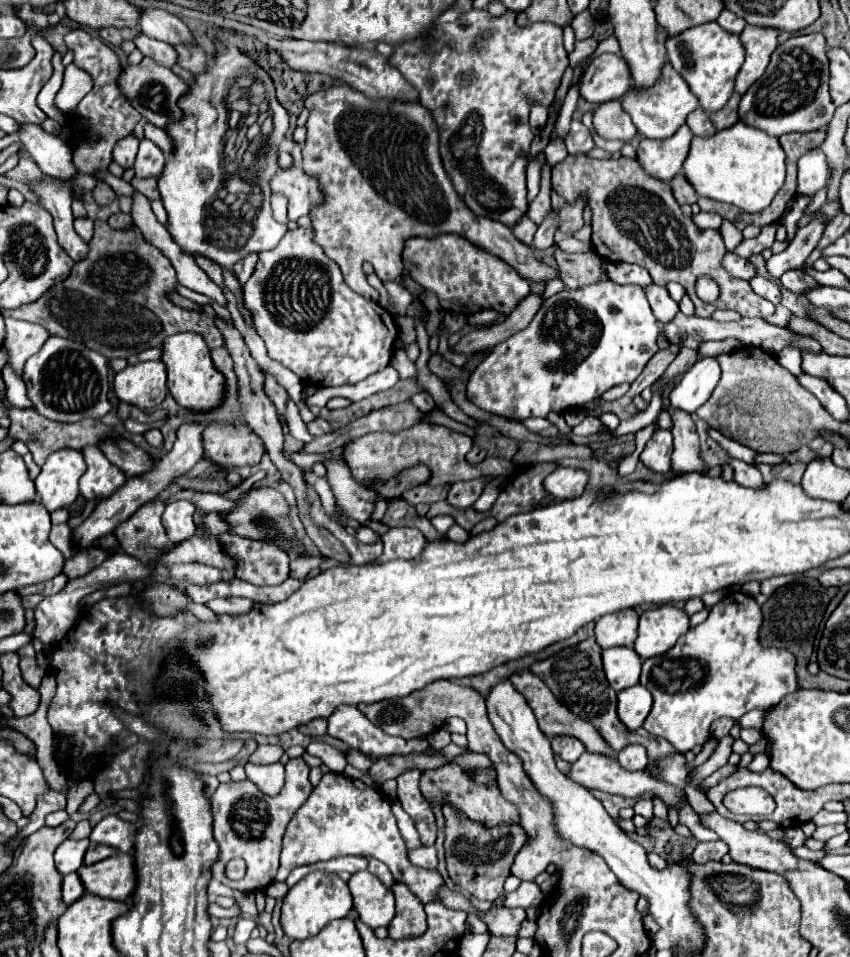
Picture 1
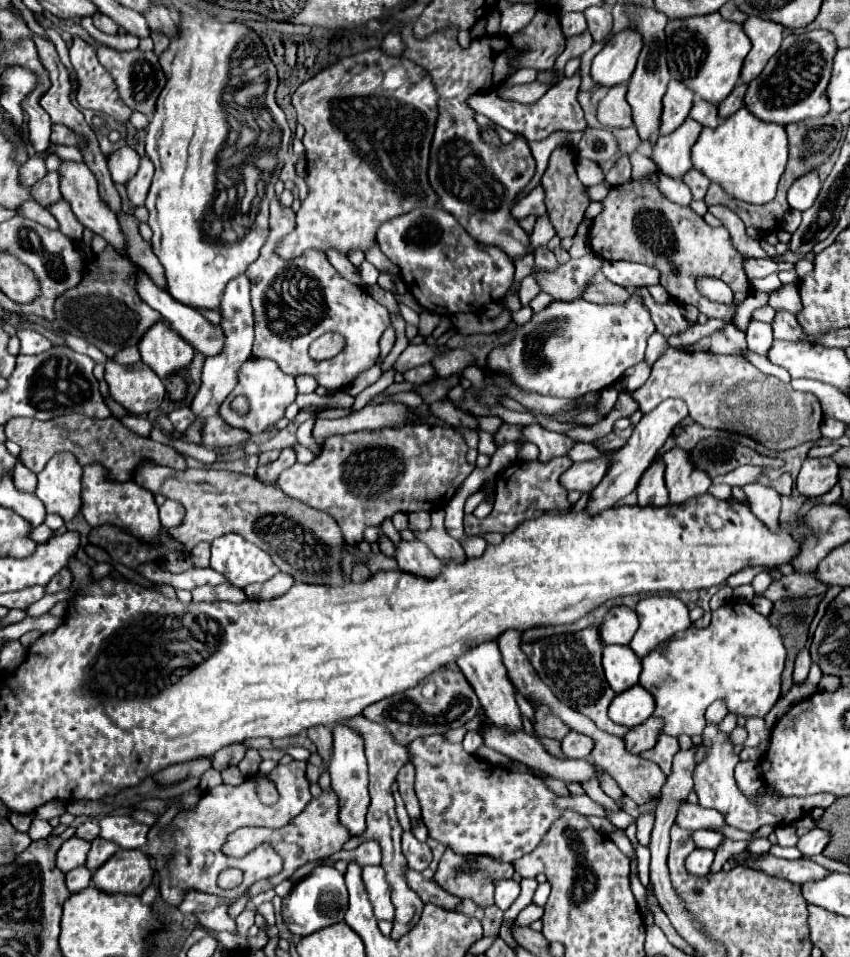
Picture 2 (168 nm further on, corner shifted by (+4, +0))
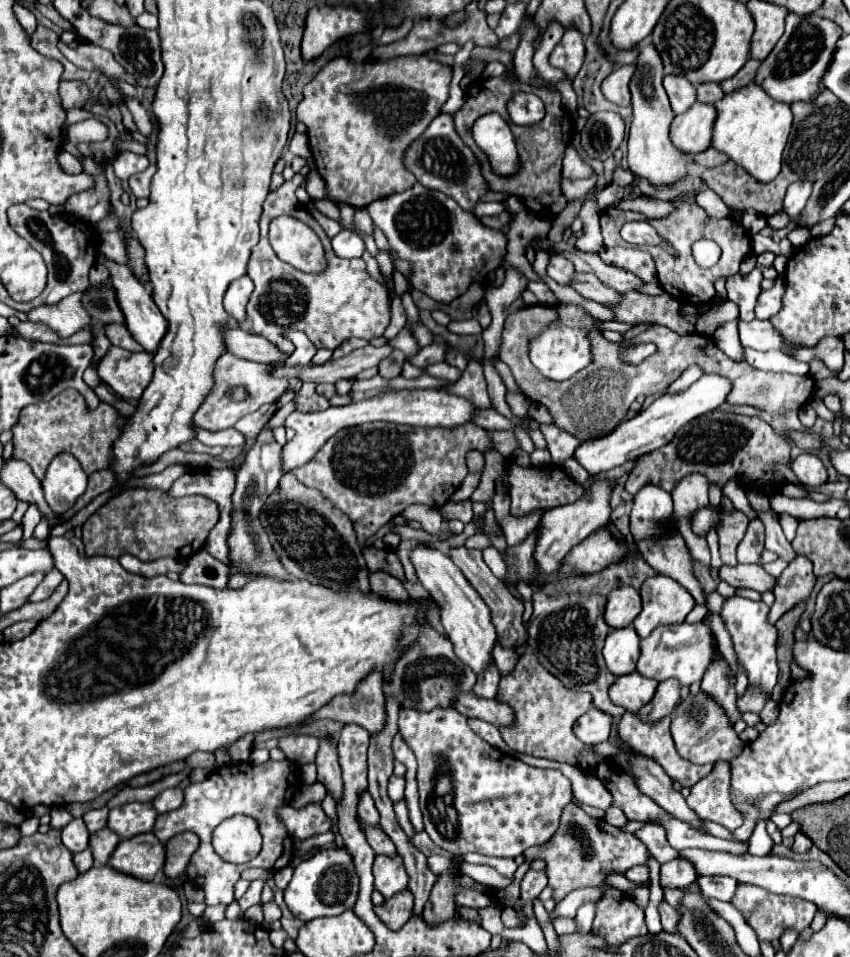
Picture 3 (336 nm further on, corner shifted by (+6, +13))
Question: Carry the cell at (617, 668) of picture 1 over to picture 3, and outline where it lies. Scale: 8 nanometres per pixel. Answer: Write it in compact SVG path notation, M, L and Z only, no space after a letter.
M632 626L612 630L608 634L604 644L604 658L606 666L614 676L634 672L638 656L640 656L640 638Z

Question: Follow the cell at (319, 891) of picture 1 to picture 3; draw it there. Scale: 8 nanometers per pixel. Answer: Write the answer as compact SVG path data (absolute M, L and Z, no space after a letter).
M328 848L318 850L294 868L294 878L284 890L284 900L296 918L308 922L320 916L336 916L344 910L352 910L358 898L358 886L360 878L354 870L350 852L346 848Z

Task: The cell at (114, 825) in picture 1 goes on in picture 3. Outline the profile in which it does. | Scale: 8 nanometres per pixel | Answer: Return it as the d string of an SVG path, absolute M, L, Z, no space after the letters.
M130 802L110 810L108 828L120 838L132 838L138 834L151 832L156 822L156 808L152 802Z

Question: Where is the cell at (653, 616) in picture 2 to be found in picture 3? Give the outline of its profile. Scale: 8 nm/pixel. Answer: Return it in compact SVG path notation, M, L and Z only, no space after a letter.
M656 574L648 578L642 588L642 612L632 622L640 638L662 624L682 624L686 614L694 608L694 598L676 580Z

